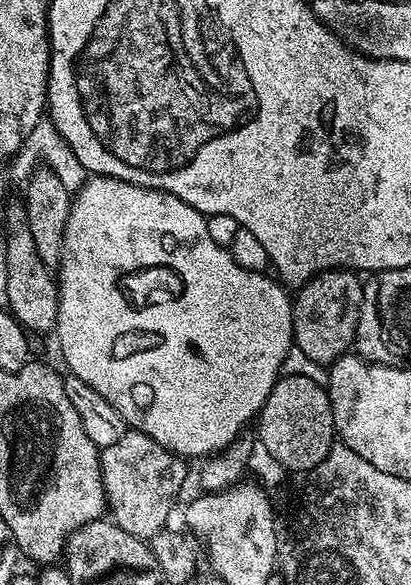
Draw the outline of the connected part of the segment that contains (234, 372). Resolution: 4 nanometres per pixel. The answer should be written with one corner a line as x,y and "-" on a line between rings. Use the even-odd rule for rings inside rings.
90,176
76,190
66,223
65,249
62,251
59,266
60,297
55,328
55,336
57,335
57,341
61,344
61,357
69,368
68,372
83,379
87,387
95,387
95,391
99,391
99,395
103,395
103,399
107,399
107,403
111,403
111,407
119,411
129,429
138,429
140,433
151,435
157,443
179,457
207,458
210,454
227,448
232,441
242,436
248,425
250,428
251,422
258,416
279,382
284,356
294,345
293,302
290,294
280,280
240,265
219,242
213,241
213,233
205,222
208,221
206,214
183,203
183,199
161,189
148,189
146,185
120,181
118,177
100,176

